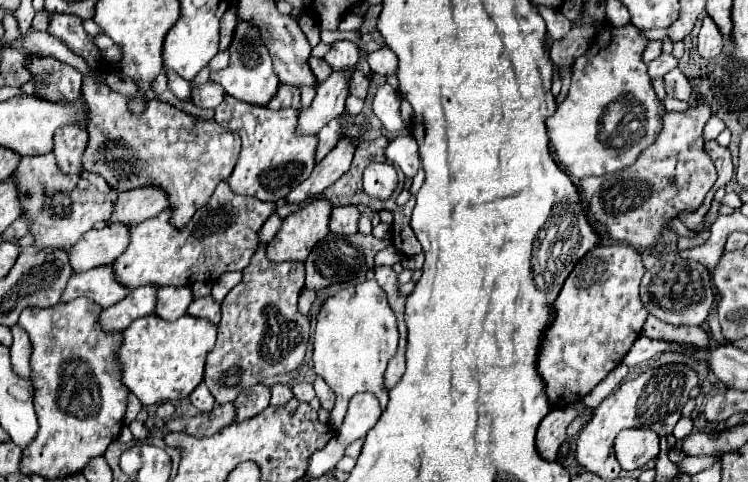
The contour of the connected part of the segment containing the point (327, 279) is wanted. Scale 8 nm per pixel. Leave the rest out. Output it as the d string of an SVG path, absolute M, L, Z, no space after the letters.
M329 233L325 239L321 239L313 251L309 253L307 261L305 261L305 269L307 269L307 279L305 285L309 289L325 289L329 285L335 283L351 283L361 279L369 269L373 269L373 257L387 247L385 239L377 239L373 235L363 235L363 233L355 233L355 235L337 235L337 233Z

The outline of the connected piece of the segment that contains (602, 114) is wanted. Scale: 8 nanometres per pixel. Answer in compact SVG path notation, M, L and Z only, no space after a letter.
M631 23L625 27L603 25L593 45L573 63L569 97L557 107L555 115L547 119L547 133L559 165L569 177L573 177L575 183L583 177L607 175L633 165L641 151L645 151L661 133L665 107L651 87L647 65L641 61L645 45L647 39L641 37L641 31Z

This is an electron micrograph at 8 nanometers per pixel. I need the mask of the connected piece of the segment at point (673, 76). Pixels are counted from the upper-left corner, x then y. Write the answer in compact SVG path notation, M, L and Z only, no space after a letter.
M681 69L669 71L663 77L663 81L665 81L665 93L669 97L675 97L679 101L689 101L689 97L691 97L691 83L687 81L687 77L683 75Z

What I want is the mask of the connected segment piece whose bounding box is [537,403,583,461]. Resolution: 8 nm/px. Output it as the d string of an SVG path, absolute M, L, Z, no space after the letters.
M573 403L563 409L553 409L541 421L539 431L537 431L537 449L541 457L545 457L547 461L553 461L557 457L559 447L563 445L567 437L567 427L579 415L581 409L583 409L583 403Z

